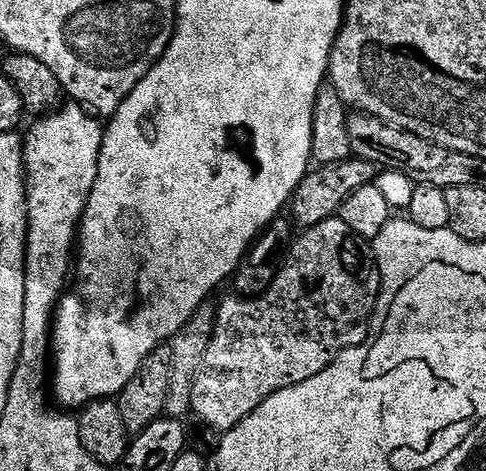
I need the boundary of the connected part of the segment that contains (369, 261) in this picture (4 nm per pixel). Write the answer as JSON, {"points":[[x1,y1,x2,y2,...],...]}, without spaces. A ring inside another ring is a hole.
{"points":[[339,217,324,220,321,224,307,228,301,235,304,236,301,239,299,236,289,246,284,256,283,267,277,275,271,276,269,283,272,284,265,289,264,295,258,296,257,299,239,299,238,296,232,295,229,299,219,300,216,328,206,351,205,363,202,365,201,372,198,373,198,379,194,384,191,403,191,414,197,415,206,426,213,427,216,433,223,433,232,427,237,427,246,416,254,413,254,409,258,409,258,405,262,405,262,401,266,401,274,393,298,385,302,381,310,381,310,377,318,377,318,373,322,373,322,369,331,365,346,349,361,347,368,339,368,333,372,329,372,317,376,314,376,303,380,299,380,271,376,268,376,260,372,254,371,246,360,236,355,235,350,229,350,225,343,223]]}

